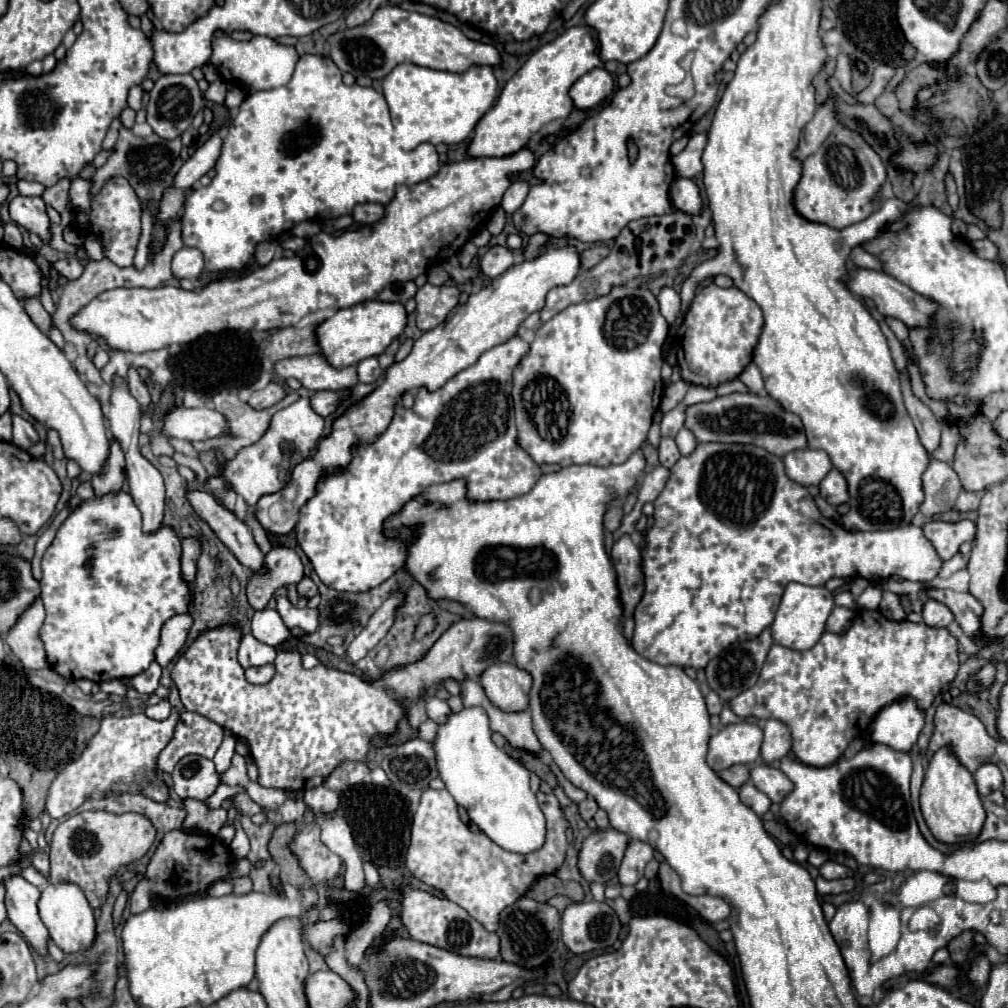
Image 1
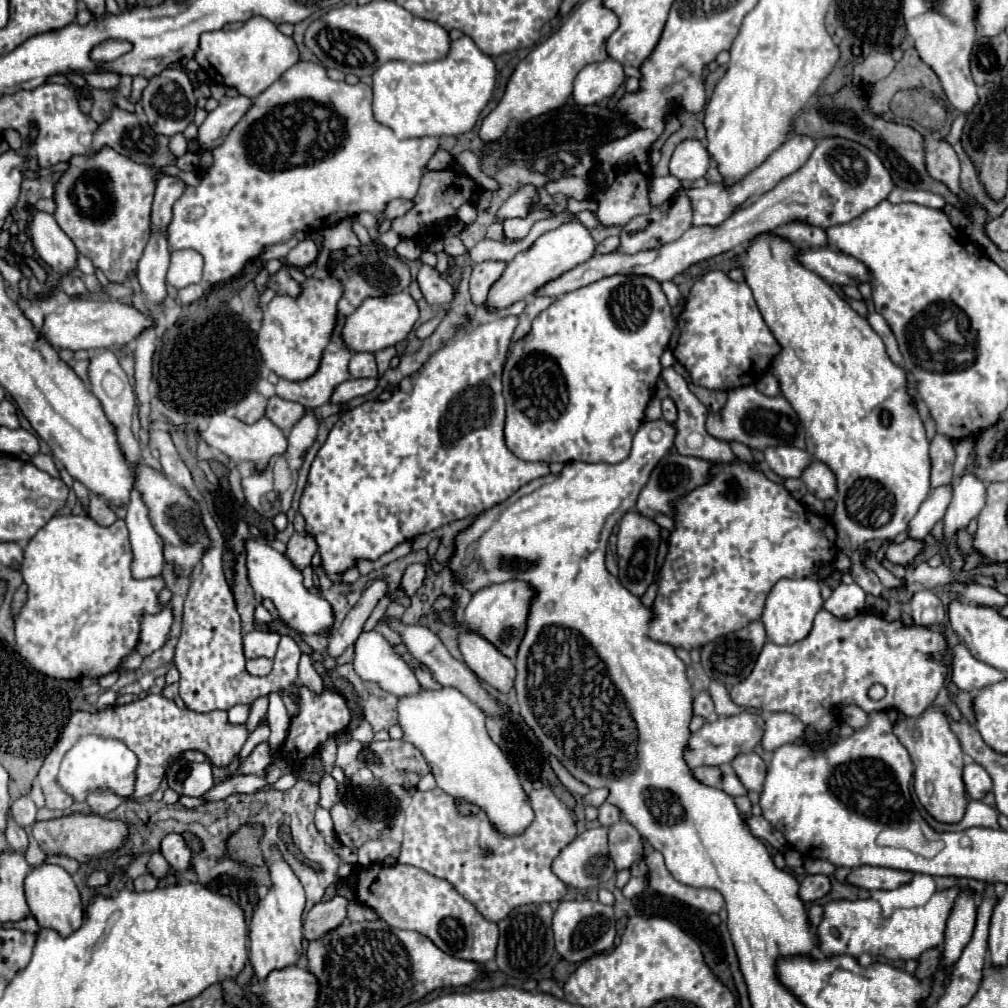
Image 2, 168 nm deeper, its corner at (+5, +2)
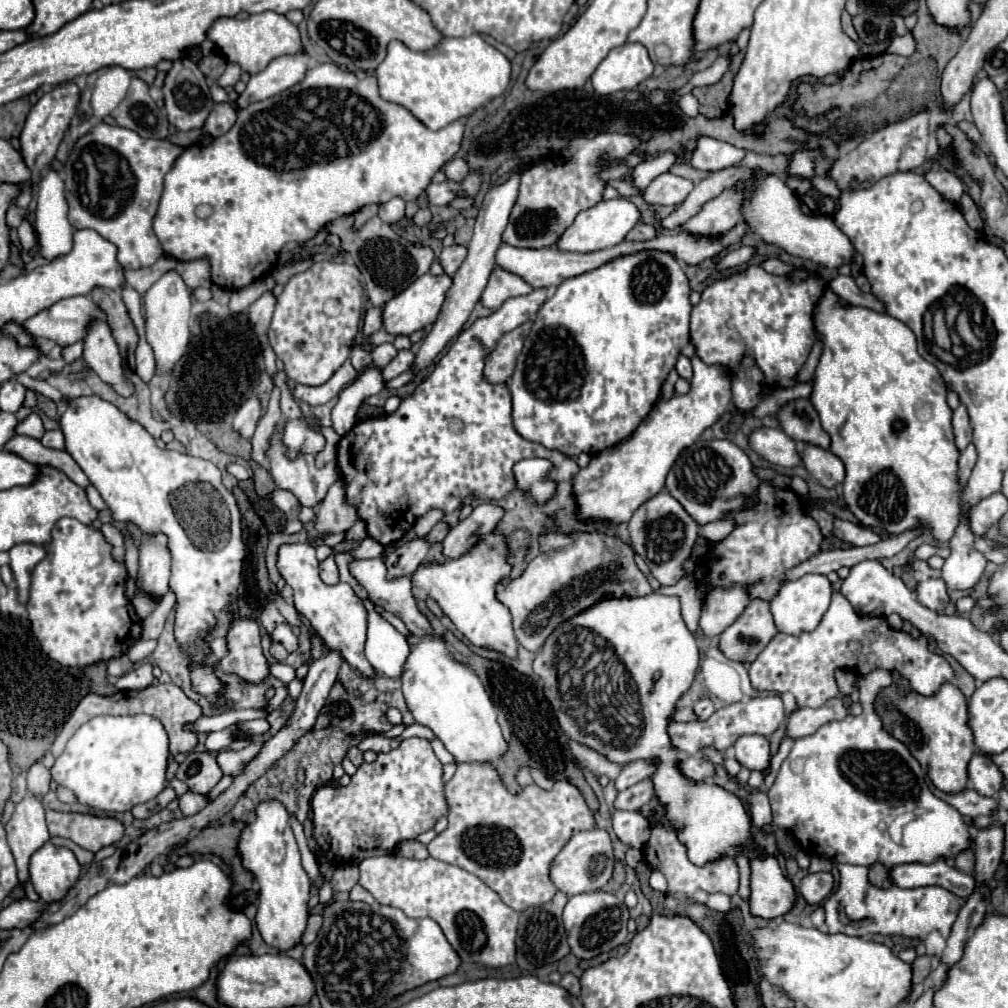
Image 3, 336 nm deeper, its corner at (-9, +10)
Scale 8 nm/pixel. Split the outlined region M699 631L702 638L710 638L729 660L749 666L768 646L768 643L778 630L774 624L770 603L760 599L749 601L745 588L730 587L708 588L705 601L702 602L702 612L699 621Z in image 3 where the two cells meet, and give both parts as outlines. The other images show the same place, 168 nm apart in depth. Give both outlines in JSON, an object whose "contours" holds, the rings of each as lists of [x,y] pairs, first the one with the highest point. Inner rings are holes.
{"contours":[[[[708,588],[699,621],[702,638],[710,638],[710,643],[716,641],[717,636],[741,616],[747,604],[745,588]]],[[[754,599],[741,616],[717,636],[715,643],[726,658],[749,666],[776,633],[770,603]]]]}

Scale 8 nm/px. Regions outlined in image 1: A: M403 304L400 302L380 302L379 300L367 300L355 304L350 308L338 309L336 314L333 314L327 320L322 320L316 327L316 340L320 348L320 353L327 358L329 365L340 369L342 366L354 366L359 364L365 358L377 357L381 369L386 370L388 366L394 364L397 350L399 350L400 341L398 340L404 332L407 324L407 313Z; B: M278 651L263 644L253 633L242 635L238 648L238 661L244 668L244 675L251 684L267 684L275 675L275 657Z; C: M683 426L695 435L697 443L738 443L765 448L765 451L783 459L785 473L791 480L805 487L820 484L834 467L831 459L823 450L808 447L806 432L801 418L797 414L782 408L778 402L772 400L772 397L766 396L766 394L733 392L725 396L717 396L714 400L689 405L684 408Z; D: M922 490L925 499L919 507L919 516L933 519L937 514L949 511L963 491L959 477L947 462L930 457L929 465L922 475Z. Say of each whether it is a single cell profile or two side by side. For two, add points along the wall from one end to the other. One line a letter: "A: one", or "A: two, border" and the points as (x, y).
A: two, border (397, 339), (395, 338), (377, 357)
B: two, border (272, 664), (267, 663), (244, 669)
C: two, border (808, 447), (791, 451), (782, 458)
D: one

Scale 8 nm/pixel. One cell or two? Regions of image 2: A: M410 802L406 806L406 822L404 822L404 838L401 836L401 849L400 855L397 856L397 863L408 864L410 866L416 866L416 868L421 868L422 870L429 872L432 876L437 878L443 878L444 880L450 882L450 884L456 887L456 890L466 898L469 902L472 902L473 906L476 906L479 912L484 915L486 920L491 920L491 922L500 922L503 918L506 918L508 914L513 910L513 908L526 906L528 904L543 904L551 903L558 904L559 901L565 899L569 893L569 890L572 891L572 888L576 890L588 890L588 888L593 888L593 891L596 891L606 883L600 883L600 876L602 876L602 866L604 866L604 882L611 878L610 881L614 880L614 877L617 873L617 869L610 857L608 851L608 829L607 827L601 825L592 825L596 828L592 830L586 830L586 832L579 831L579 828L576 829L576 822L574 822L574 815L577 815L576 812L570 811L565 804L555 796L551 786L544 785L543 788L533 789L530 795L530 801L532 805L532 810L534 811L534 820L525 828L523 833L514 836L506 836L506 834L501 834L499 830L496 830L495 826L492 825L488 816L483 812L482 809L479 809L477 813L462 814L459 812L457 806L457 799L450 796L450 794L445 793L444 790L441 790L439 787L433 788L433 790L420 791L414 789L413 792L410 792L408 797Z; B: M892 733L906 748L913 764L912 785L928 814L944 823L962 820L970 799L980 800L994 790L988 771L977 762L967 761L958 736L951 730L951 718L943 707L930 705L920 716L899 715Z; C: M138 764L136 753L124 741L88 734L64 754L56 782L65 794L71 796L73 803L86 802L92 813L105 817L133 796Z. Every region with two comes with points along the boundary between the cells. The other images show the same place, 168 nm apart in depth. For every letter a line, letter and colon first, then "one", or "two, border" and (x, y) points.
A: two, border (579, 831), (573, 840), (551, 862), (551, 871), (568, 890)
B: two, border (966, 760), (962, 768), (961, 780), (966, 796), (969, 799)
C: two, border (125, 800), (109, 789), (97, 789), (86, 797), (86, 801)

